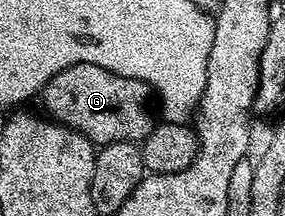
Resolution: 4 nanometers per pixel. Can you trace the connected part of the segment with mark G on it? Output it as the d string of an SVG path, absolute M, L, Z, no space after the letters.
M90 62L62 70L50 80L42 93L43 111L51 119L57 124L65 124L75 132L81 132L97 146L123 140L143 142L156 125L155 119L152 120L148 112L150 98L152 99L152 91L146 82L114 74Z

